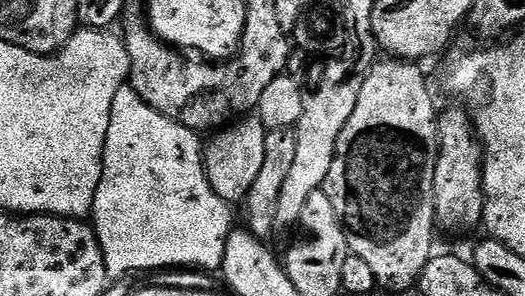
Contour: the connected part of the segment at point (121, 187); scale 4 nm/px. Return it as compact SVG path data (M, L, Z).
M128 86L119 90L115 94L115 102L111 102L111 126L107 126L107 142L105 143L105 153L103 154L103 174L99 178L99 190L95 190L95 202L91 213L91 227L97 234L97 241L103 250L103 262L109 271L110 277L125 276L128 272L149 272L152 268L181 268L186 264L189 268L213 268L220 269L225 253L225 243L231 231L233 216L231 205L215 190L211 190L211 182L207 182L205 173L205 158L203 155L203 140L198 133L193 132L187 126L159 114L135 90Z

